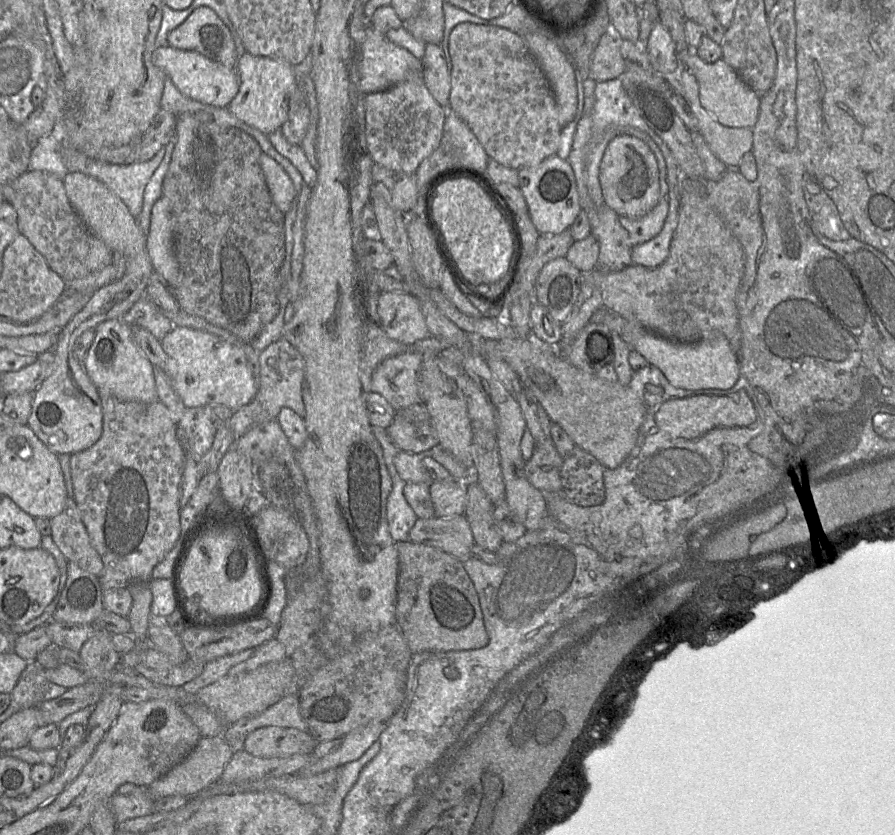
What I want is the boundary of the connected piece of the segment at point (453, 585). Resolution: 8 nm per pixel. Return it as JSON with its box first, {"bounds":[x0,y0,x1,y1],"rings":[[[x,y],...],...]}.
{"bounds":[396,542,489,654],"rings":[[[397,542],[396,625],[412,654],[480,649],[489,637],[479,597],[463,562],[437,548]]]}

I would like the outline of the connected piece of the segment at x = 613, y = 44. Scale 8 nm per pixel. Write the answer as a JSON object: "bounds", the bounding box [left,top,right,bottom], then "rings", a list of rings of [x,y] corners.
{"bounds":[590,31,625,82],"rings":[[[613,31],[604,34],[590,60],[590,78],[604,82],[619,78],[625,71],[625,61],[619,49],[619,40]]]}

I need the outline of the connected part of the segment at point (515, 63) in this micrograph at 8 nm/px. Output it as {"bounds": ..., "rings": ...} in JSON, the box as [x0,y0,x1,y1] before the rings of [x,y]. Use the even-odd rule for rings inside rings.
{"bounds":[448,22,563,170],"rings":[[[463,22],[456,25],[450,34],[449,54],[452,68],[450,70],[451,89],[448,107],[470,128],[490,159],[493,159],[504,166],[519,170],[524,167],[536,166],[549,156],[557,154],[560,143],[560,134],[563,127],[558,122],[555,97],[542,69],[534,56],[530,53],[521,36],[498,26]]]}

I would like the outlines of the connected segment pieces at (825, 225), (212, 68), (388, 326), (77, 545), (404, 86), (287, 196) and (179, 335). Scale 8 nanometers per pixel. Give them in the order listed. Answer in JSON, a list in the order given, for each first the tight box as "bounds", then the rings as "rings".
[{"bounds":[804,173,849,240],"rings":[[[805,173],[804,196],[811,213],[811,225],[813,232],[825,234],[835,240],[849,238],[840,219],[838,210],[817,181]]]},{"bounds":[152,44,240,107],"rings":[[[168,44],[154,50],[152,61],[165,72],[183,95],[211,107],[227,107],[240,88],[236,67],[227,67],[195,51],[177,49]]]},{"bounds":[377,293,431,345],"rings":[[[380,293],[377,313],[382,328],[393,340],[412,345],[431,336],[420,302],[410,293]]]},{"bounds":[50,497,103,577],"rings":[[[67,497],[63,511],[50,522],[51,537],[68,561],[99,577],[103,561],[91,544],[75,499]]]},{"bounds":[364,78,446,174],"rings":[[[410,78],[384,91],[367,94],[364,106],[366,145],[374,164],[414,174],[439,146],[446,109],[435,101],[421,78]]]},{"bounds":[259,153,294,213],"rings":[[[264,153],[261,154],[259,163],[273,203],[282,213],[287,213],[294,198],[290,178],[274,159]]]},{"bounds":[161,327,258,411],"rings":[[[173,327],[161,346],[169,362],[167,375],[188,407],[223,405],[236,411],[248,405],[258,393],[258,382],[239,343],[230,343],[206,331]]]}]

